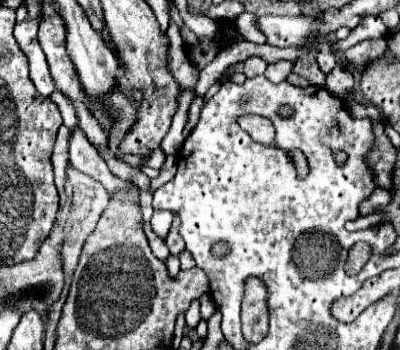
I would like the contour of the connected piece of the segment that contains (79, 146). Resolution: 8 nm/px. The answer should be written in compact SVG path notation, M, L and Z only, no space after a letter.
M75 130L73 136L71 136L71 140L69 140L69 154L71 154L71 164L79 172L83 172L83 174L95 178L97 182L101 182L111 196L117 190L129 186L130 183L128 181L123 181L113 176L107 170L107 166L103 164L103 160L99 158L99 154L91 146L91 142L81 134L81 130Z

